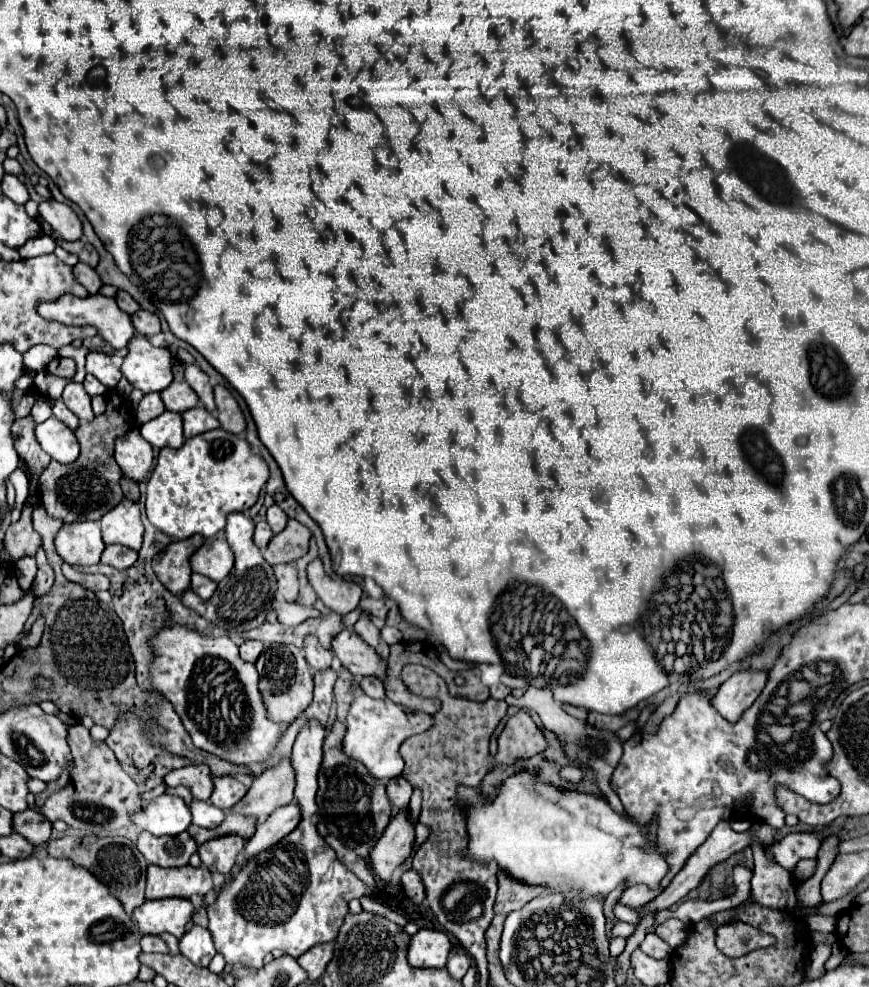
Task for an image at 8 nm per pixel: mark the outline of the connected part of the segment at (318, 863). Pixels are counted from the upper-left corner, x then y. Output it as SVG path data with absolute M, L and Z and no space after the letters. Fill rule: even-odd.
M310 720L302 726L294 742L294 796L302 808L302 822L272 848L260 852L252 860L244 860L240 870L220 888L220 892L216 892L206 908L208 930L212 932L214 946L224 954L228 964L246 962L250 968L260 968L264 956L276 948L298 958L316 944L332 942L348 914L348 902L352 898L362 898L368 890L368 886L336 858L336 852L316 828L320 814L314 798L318 790L316 776L322 762L324 736L324 724Z

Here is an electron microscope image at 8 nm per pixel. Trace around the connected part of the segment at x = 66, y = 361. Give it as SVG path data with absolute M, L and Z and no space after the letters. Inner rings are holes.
M54 358L48 366L46 366L48 374L60 376L60 378L74 378L76 374L76 362L72 358Z

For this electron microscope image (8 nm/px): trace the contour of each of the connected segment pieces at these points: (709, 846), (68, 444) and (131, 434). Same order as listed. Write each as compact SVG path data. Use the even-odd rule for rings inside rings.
M722 820L722 822L714 828L714 832L708 836L708 840L688 858L688 862L684 864L684 868L674 876L672 884L670 884L654 902L650 902L640 914L636 914L634 910L630 910L630 908L626 908L626 906L616 906L616 908L614 908L616 918L618 918L618 920L624 920L624 922L636 922L636 924L638 924L638 922L644 920L644 916L646 916L650 910L664 910L664 908L670 908L672 904L680 902L686 894L690 894L692 890L696 890L696 888L704 882L704 878L706 878L706 874L710 872L712 866L716 866L718 862L724 862L724 860L730 858L734 852L740 852L740 850L744 850L746 846L750 846L752 836L754 836L754 834L752 834L750 830L748 830L748 832L742 832L742 834L734 832L734 830L730 828L730 822L728 822L728 820Z
M54 416L36 426L36 440L60 464L72 464L80 454L74 432Z
M132 428L116 440L114 458L116 458L118 466L122 468L124 476L140 482L152 470L154 450L152 450L152 444L140 436L138 428Z

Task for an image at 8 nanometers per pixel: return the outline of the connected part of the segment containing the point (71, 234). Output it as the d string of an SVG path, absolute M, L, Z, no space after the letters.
M44 200L44 202L40 202L40 216L60 234L60 238L64 238L68 242L80 240L82 222L70 206L56 202L56 200Z

